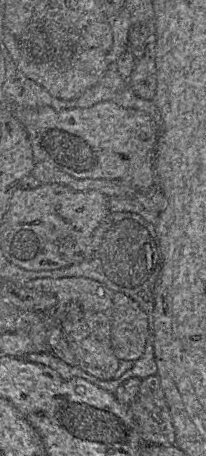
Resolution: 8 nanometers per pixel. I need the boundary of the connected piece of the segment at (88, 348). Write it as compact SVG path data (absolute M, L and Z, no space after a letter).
M38 278L28 281L23 287L28 290L54 294L57 304L46 314L62 330L70 350L80 369L102 381L113 379L120 360L111 344L111 322L114 291L102 283L87 278Z

